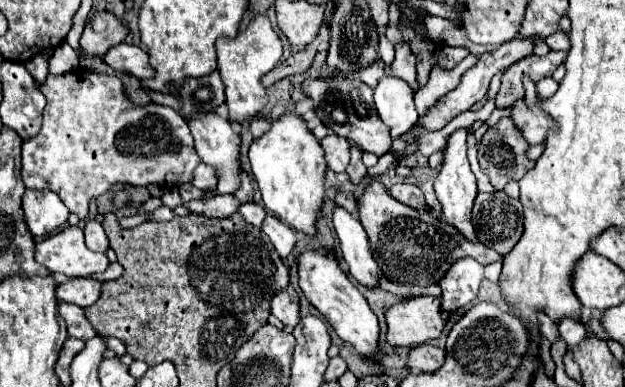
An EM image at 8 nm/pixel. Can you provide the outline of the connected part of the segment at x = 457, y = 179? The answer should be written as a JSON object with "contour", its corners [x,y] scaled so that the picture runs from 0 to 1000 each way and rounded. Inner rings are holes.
{"contour":[[[734,331],[728,336],[718,357],[715,357],[715,377],[709,393],[709,424],[702,439],[702,455],[696,465],[696,506],[709,532],[709,563],[718,579],[728,579],[728,589],[734,589],[734,599],[741,599],[750,620],[760,620],[760,589],[754,579],[754,527],[763,506],[763,475],[760,475],[760,455],[750,434],[750,413],[747,413],[747,336]]]}

